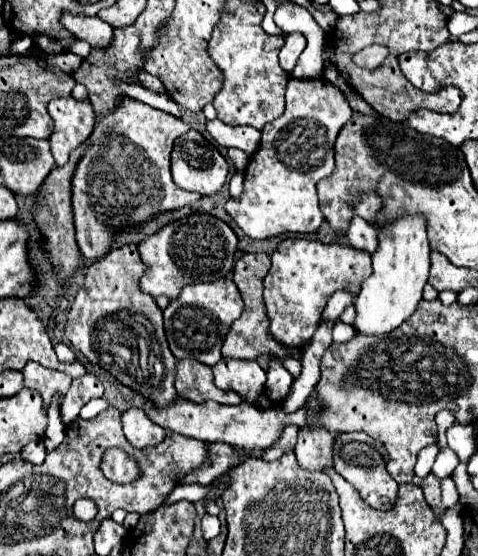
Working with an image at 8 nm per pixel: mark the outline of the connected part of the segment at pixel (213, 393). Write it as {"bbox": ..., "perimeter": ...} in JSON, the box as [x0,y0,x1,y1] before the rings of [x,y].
{"bbox":[175,360,239,404],"perimeter":[[[179,360],[177,376],[175,376],[177,394],[193,400],[205,402],[213,400],[219,404],[239,404],[239,396],[235,392],[223,392],[213,384],[213,372],[209,366],[199,364],[197,360]]]}

